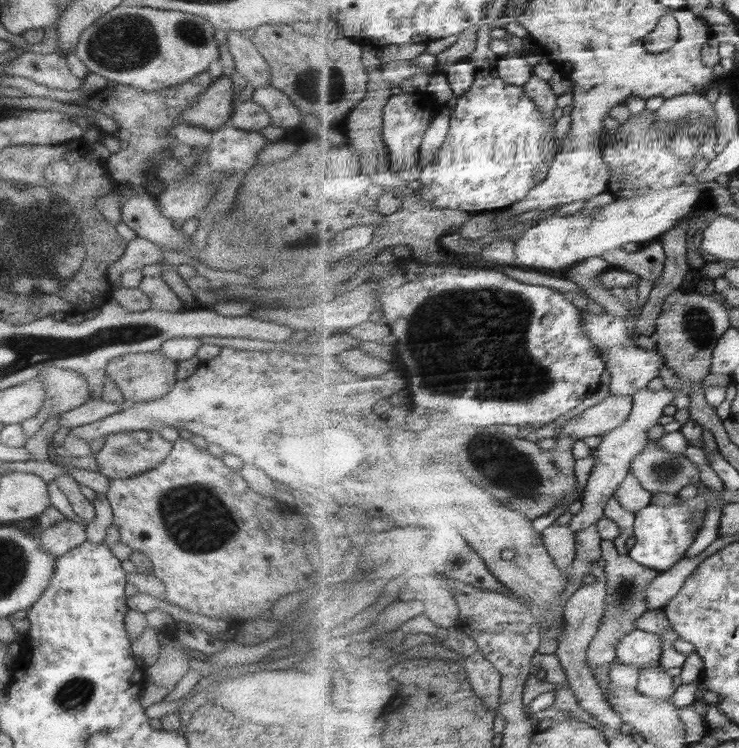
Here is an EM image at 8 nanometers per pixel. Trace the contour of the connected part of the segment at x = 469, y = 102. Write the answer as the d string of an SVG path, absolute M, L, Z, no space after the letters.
M487 63L478 69L469 90L457 98L456 107L451 112L449 131L435 163L417 172L423 184L417 196L437 208L472 213L499 211L525 200L539 184L535 179L535 168L555 160L557 144L553 135L555 130L545 121L543 112L527 96L524 87L505 83L496 63Z

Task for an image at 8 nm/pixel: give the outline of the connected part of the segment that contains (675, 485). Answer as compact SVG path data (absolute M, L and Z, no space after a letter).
M655 441L649 442L630 468L643 488L652 494L673 494L678 497L685 486L701 480L699 468L687 456L672 454Z

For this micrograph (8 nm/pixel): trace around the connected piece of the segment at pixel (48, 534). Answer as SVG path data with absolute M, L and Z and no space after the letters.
M64 518L58 524L39 532L37 536L39 544L53 556L57 558L71 548L79 546L86 540L86 532L79 524Z

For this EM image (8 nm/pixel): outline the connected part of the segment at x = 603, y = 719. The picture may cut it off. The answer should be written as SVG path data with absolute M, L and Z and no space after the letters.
M595 561L591 563L591 572L596 577L595 583L583 585L563 607L567 623L565 623L565 631L561 635L561 644L558 645L555 656L557 656L565 671L568 684L578 699L578 704L595 717L597 721L601 722L605 730L607 728L619 729L623 726L624 720L621 714L603 696L603 690L597 685L593 672L589 668L589 662L587 662L587 651L591 641L595 639L595 634L597 634L599 626L601 626L603 616L605 616L608 587L611 586L607 582L606 569L599 567L599 564L595 563Z

